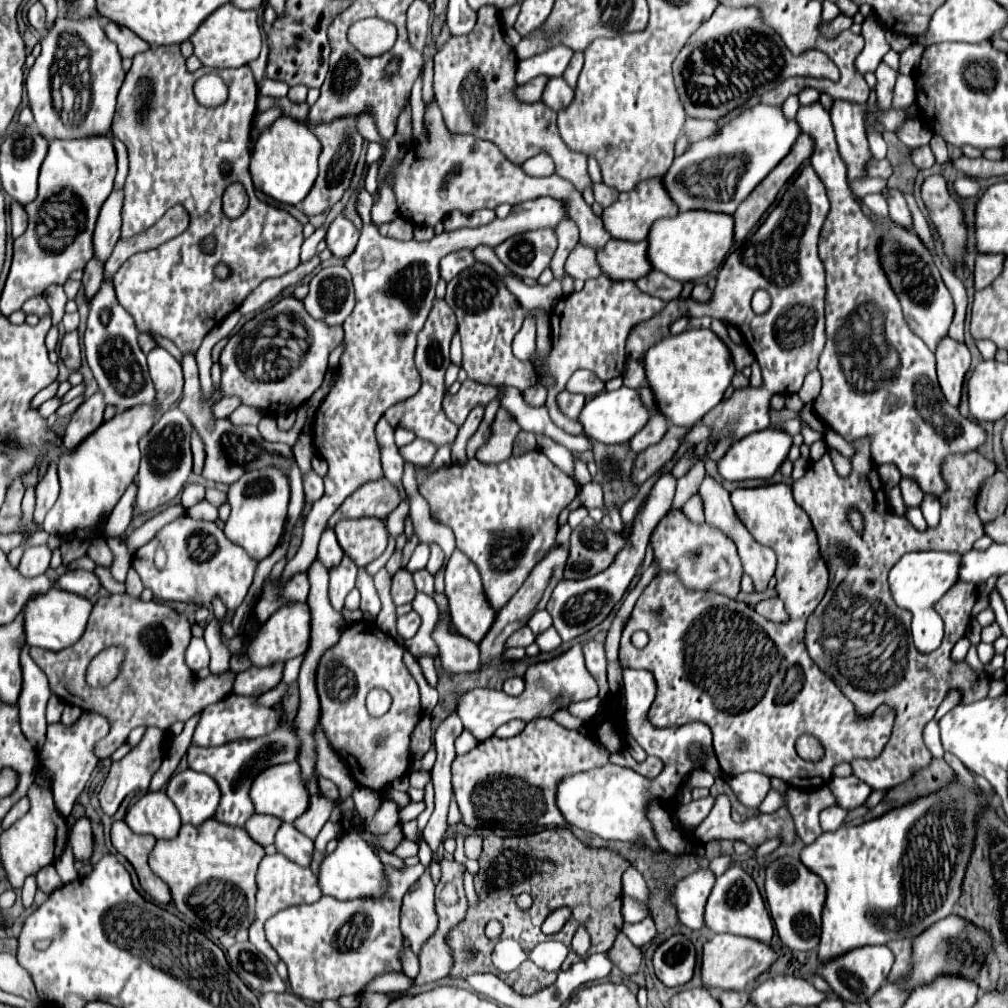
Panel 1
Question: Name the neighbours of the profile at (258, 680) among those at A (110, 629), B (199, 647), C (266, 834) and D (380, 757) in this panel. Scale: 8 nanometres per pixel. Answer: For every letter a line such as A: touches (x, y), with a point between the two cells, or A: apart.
A: touches (233, 682)
B: apart
C: apart
D: apart

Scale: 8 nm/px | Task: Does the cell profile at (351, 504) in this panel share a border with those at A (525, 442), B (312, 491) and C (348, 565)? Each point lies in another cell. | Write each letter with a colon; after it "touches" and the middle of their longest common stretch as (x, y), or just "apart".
A: apart
B: apart
C: apart

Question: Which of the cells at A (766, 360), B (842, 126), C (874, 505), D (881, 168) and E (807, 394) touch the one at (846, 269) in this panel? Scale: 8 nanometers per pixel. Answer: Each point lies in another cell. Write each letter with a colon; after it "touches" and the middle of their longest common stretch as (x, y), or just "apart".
A: touches (821, 260)
B: touches (837, 147)
C: touches (941, 464)
D: apart
E: touches (821, 384)

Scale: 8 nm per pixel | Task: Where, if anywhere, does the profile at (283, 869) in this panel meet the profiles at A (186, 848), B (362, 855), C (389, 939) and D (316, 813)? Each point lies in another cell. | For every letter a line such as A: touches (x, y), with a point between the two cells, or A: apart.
A: touches (256, 892)
B: touches (318, 885)
C: touches (270, 943)
D: apart

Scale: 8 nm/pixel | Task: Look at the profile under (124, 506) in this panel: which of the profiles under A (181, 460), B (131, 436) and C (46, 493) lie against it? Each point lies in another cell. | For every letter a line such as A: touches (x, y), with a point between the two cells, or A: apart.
A: touches (133, 500)
B: touches (121, 496)
C: apart

